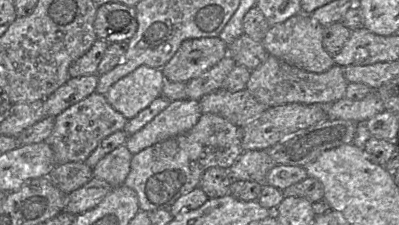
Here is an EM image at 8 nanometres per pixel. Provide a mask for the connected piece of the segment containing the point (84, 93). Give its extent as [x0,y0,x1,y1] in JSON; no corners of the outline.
[44,74,97,117]

